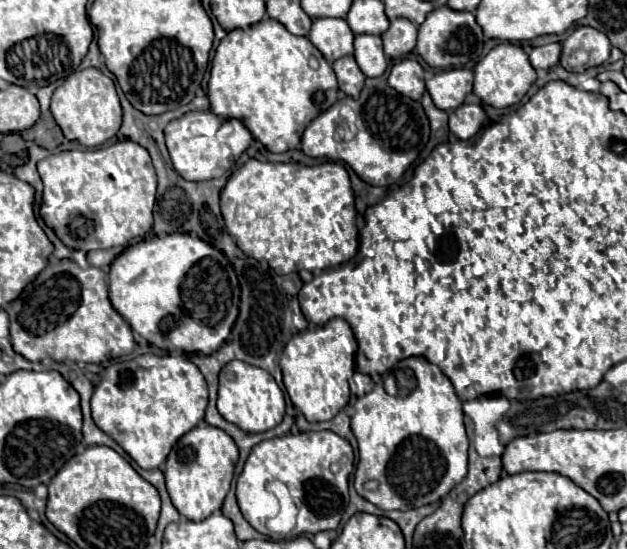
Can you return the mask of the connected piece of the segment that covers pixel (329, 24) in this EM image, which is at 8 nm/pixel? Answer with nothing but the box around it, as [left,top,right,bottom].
[309,19,355,65]

